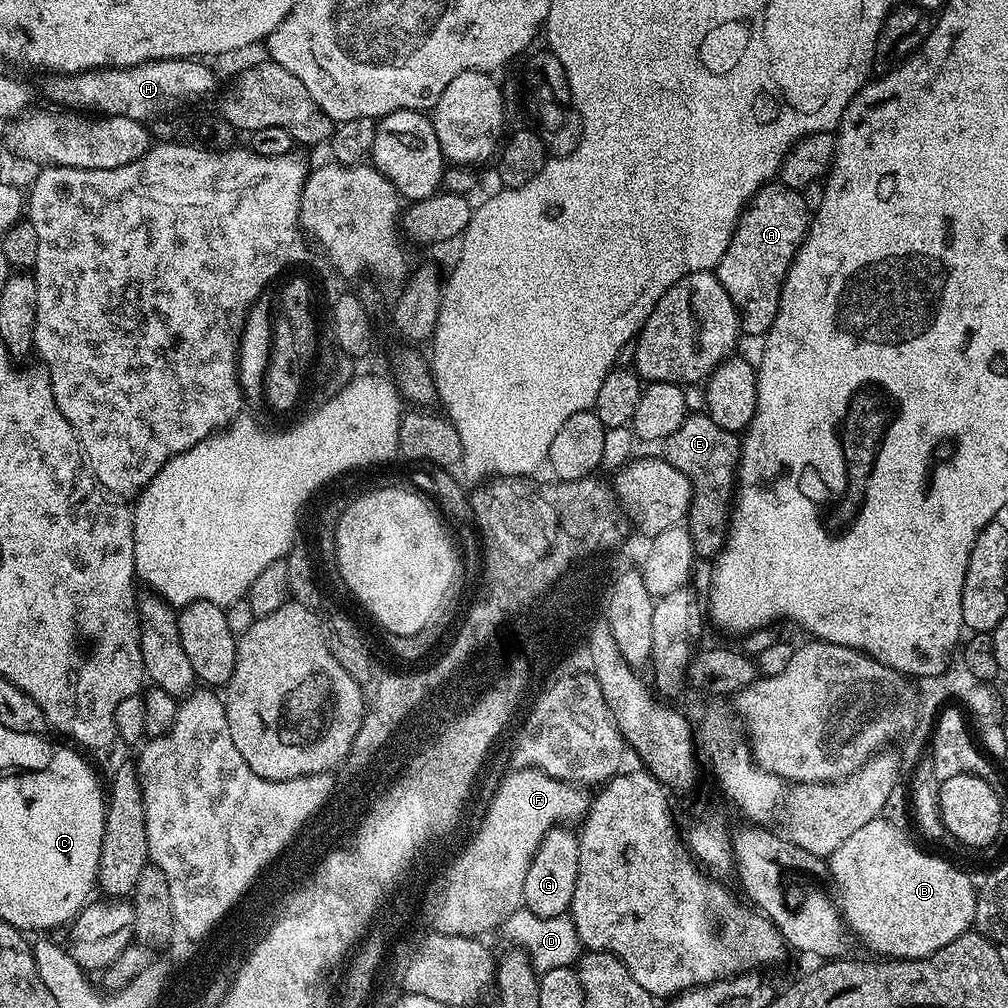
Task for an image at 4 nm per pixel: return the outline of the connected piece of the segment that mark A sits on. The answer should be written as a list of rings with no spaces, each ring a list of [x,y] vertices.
[[[783,182],[761,184],[740,214],[730,246],[715,266],[716,277],[740,313],[742,328],[757,338],[770,330],[778,314],[778,302],[792,259],[808,232],[810,213],[803,191],[787,188]]]

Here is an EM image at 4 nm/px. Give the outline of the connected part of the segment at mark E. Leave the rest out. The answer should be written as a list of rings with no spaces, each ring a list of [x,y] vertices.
[[[688,414],[666,439],[663,459],[686,474],[692,483],[692,504],[688,508],[686,527],[692,533],[697,557],[715,558],[724,547],[741,447],[737,433],[722,430],[722,426],[718,426],[718,422],[711,420],[707,414]]]

